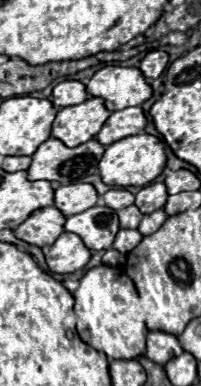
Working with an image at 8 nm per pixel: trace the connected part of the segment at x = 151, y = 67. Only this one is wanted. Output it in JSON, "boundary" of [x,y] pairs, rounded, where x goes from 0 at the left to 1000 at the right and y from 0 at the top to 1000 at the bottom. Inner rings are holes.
{"boundary":[[[776,127],[776,132],[746,132],[706,163],[697,163],[697,184],[716,189],[726,205],[776,205],[806,194],[806,184],[826,179],[836,168],[836,137],[806,132],[806,127]]]}

